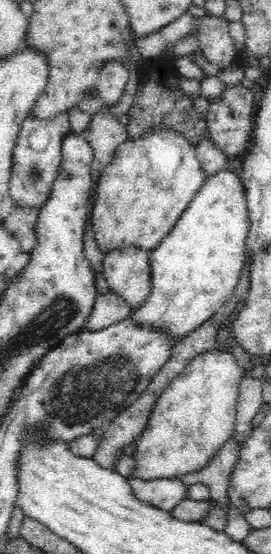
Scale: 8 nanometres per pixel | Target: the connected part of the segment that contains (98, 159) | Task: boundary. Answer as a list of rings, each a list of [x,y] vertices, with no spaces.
[[[103,108],[91,118],[83,133],[93,151],[90,174],[95,183],[100,178],[103,168],[111,163],[115,150],[128,139],[126,127],[116,119],[107,109]]]

